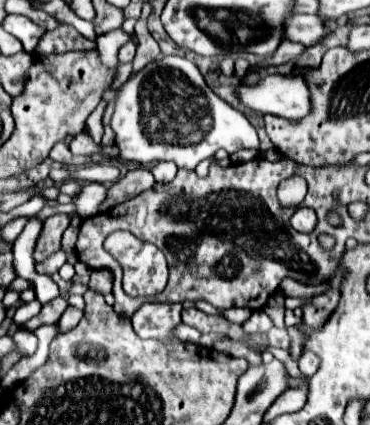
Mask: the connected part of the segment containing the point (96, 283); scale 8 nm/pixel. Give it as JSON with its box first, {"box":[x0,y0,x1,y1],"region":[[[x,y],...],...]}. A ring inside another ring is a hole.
{"box":[89,269,113,295],"region":[[[99,269],[99,271],[91,271],[91,277],[89,277],[89,287],[101,295],[107,295],[111,293],[111,287],[113,287],[113,277],[111,277],[111,271],[107,269]]]}

